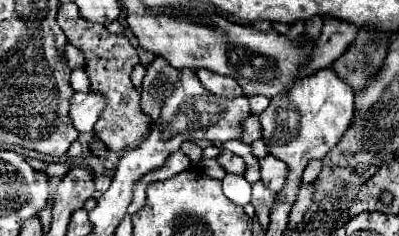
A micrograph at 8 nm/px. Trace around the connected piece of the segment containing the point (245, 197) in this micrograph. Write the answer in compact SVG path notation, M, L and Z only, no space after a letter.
M228 172L222 178L222 190L224 190L226 198L230 198L232 202L236 202L240 206L246 206L250 202L250 184L240 174L230 174Z

